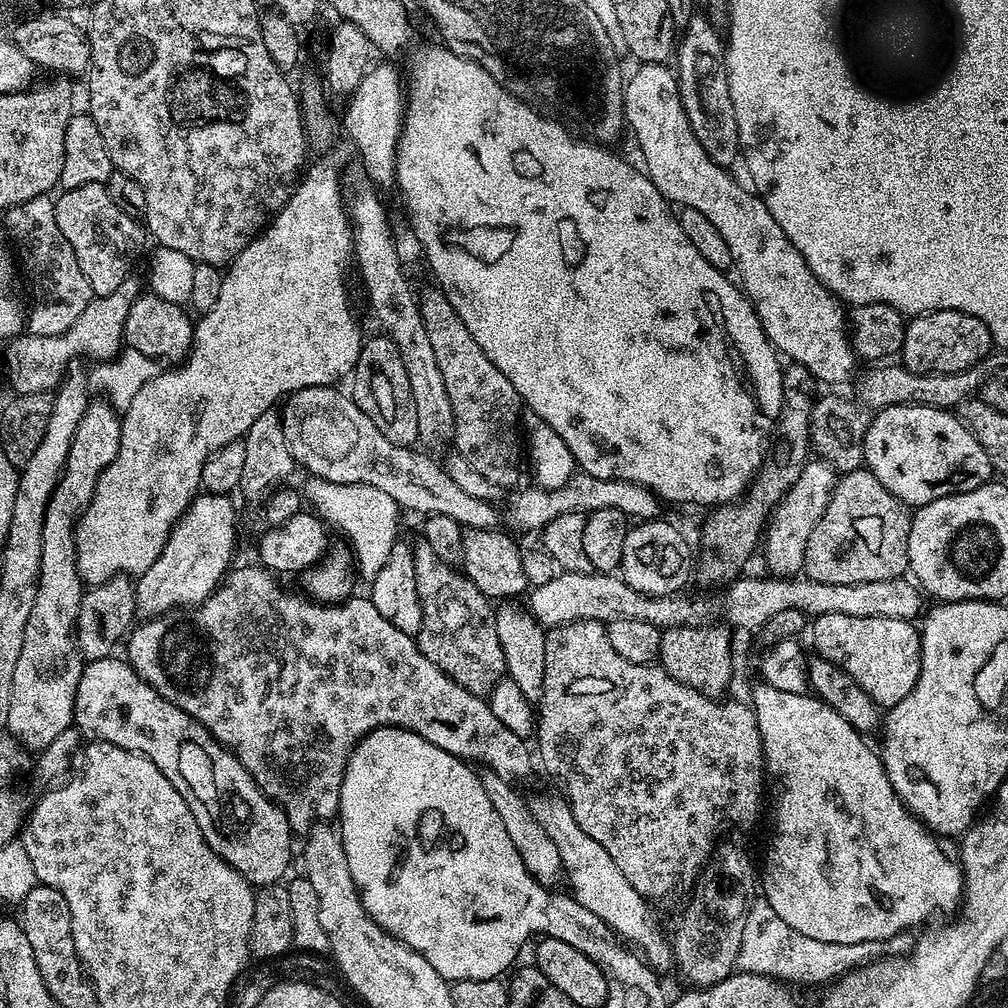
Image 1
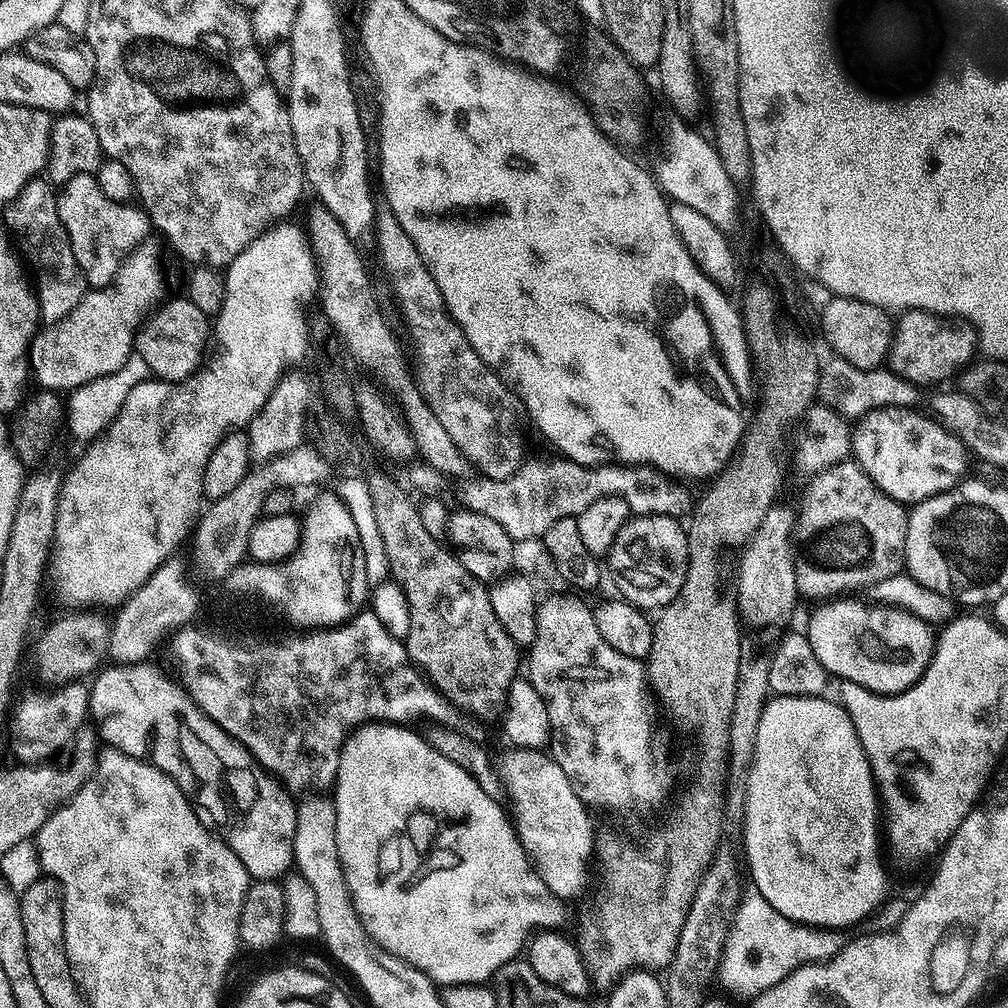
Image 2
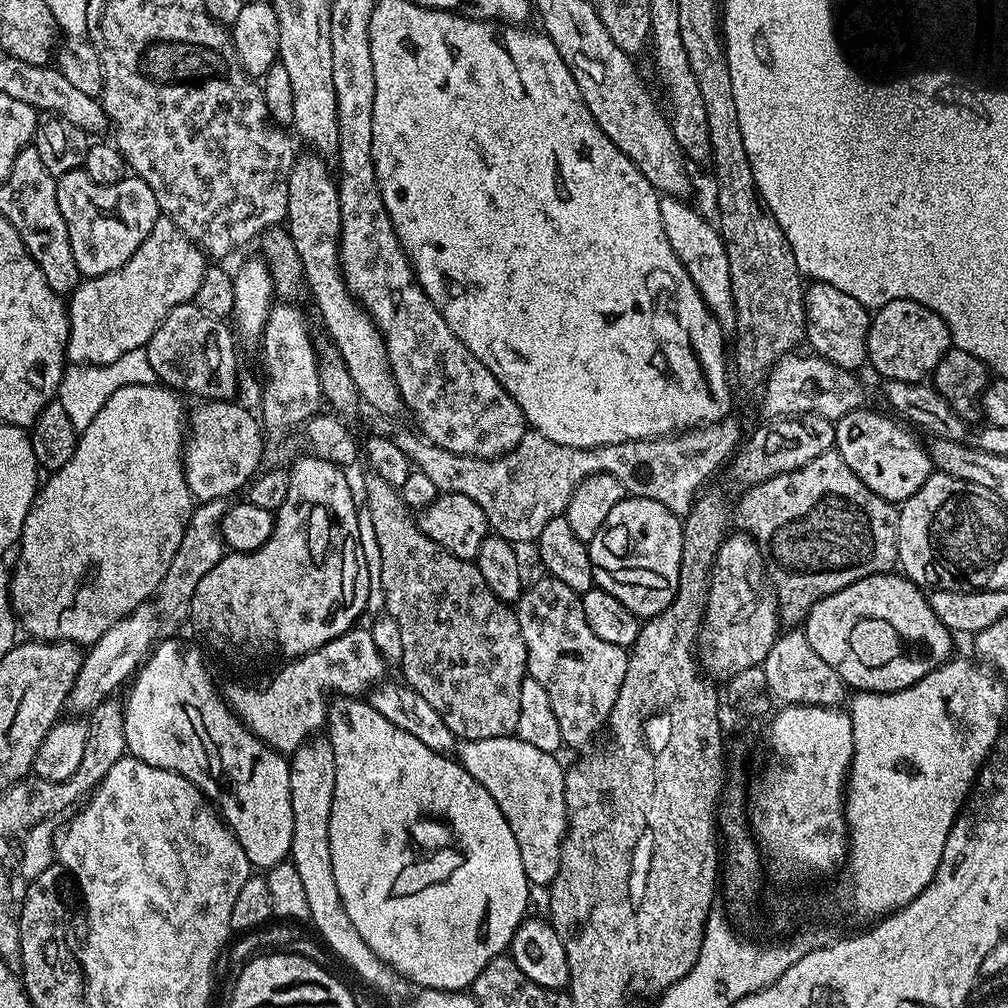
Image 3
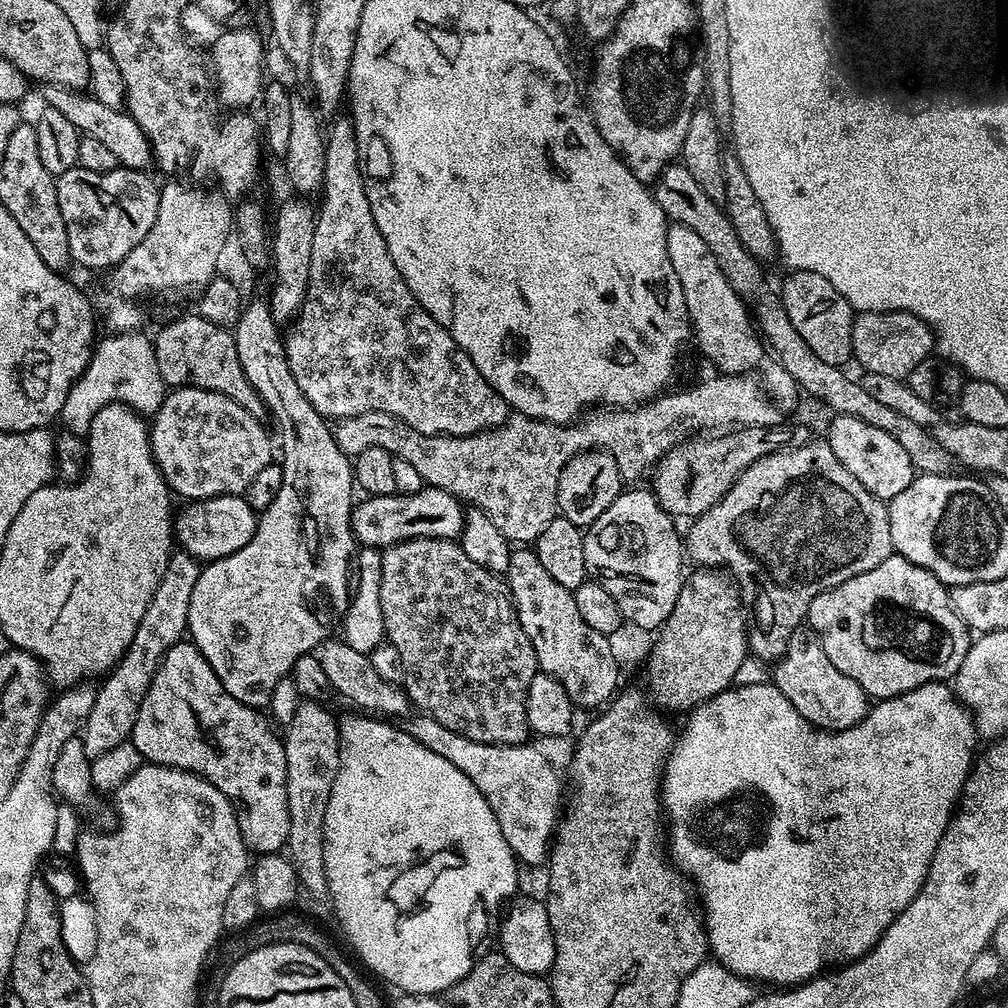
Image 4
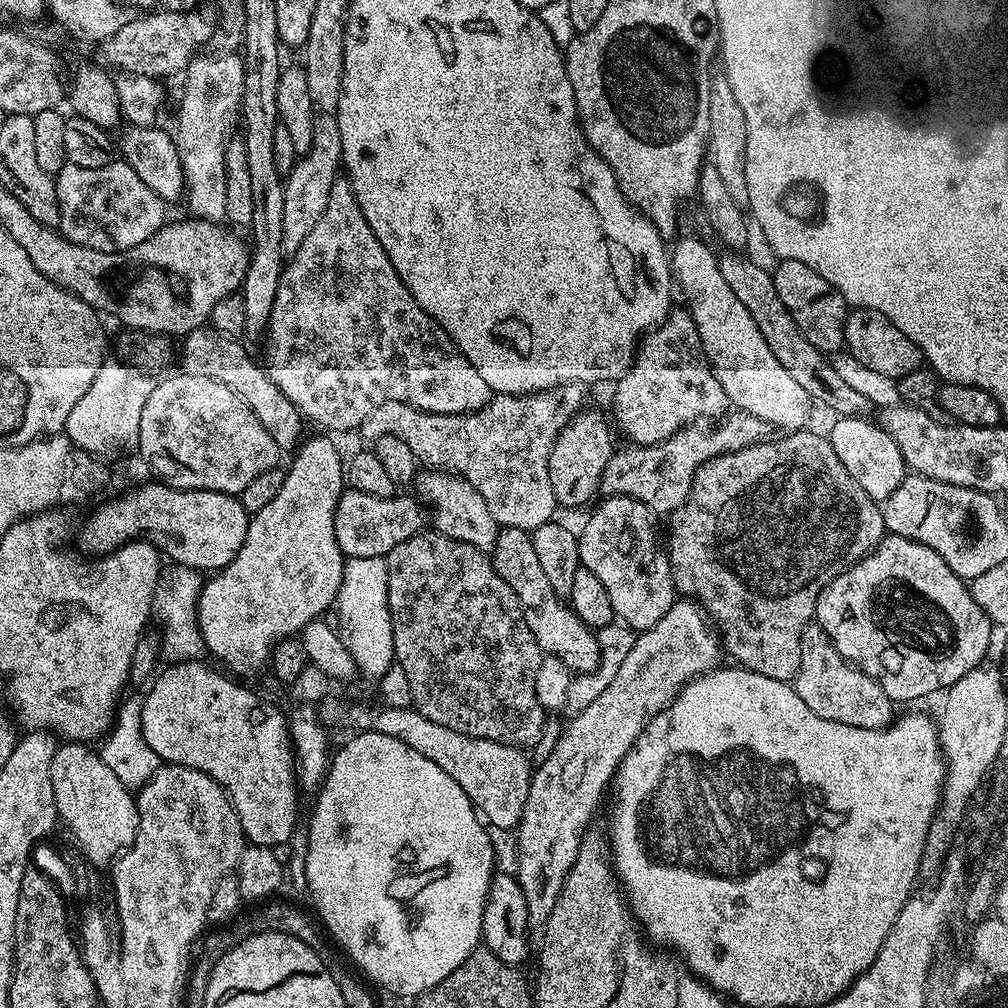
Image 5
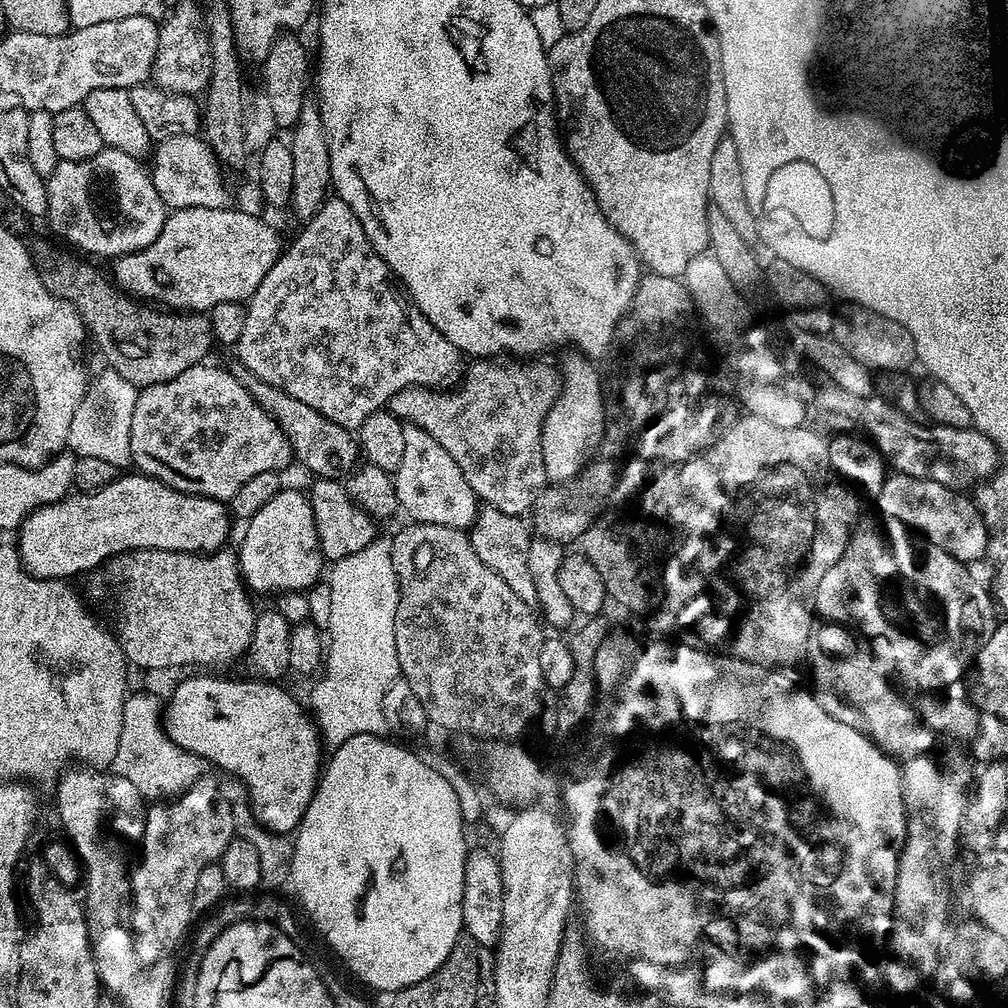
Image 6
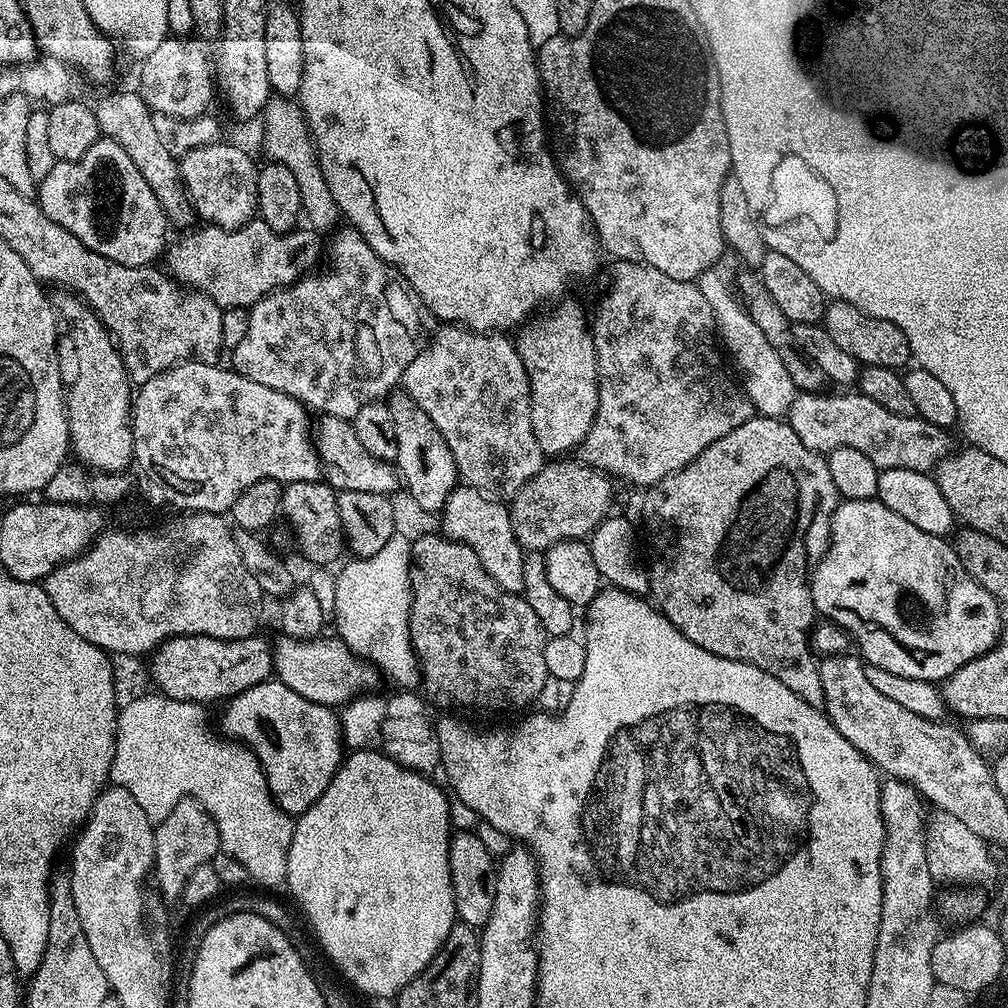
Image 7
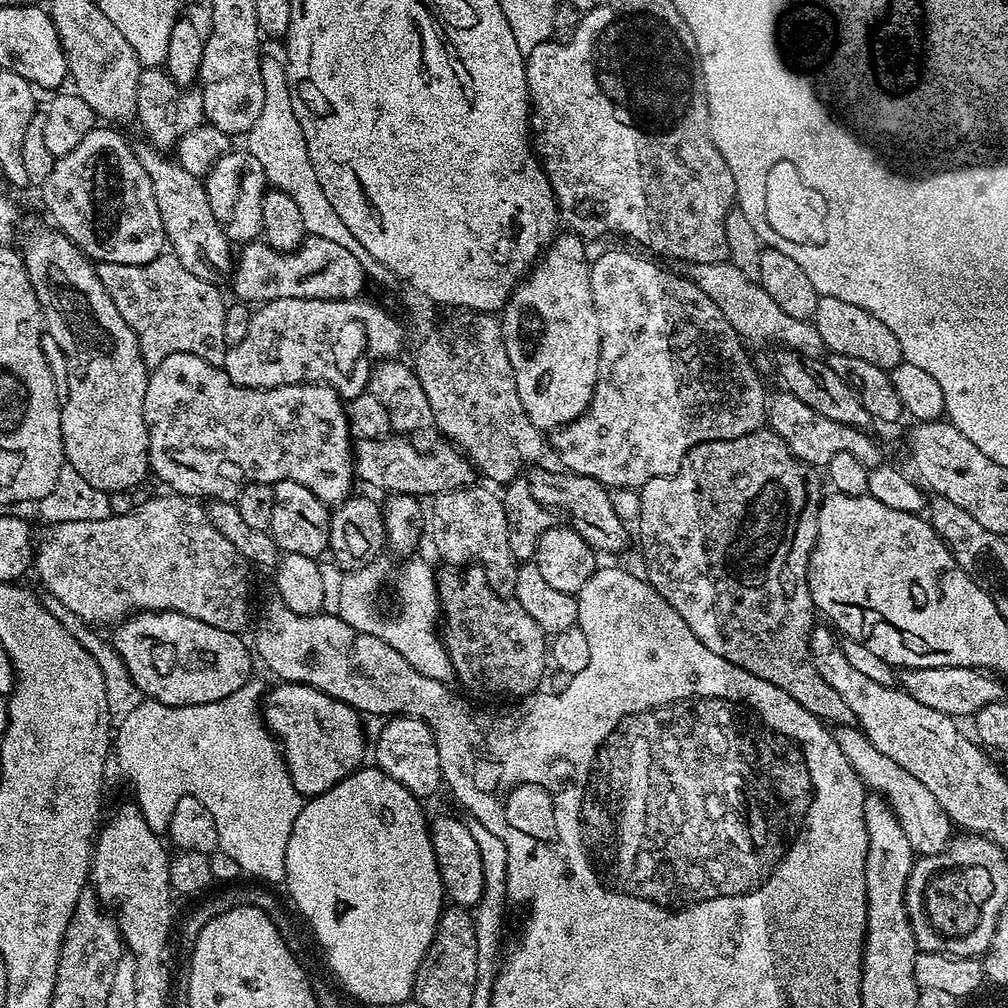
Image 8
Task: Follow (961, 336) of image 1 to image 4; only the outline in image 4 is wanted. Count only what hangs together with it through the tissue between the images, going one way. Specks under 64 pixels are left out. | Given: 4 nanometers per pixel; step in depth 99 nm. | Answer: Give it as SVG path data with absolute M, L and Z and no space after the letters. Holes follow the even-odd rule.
M862 312L852 322L852 355L855 363L861 364L864 372L886 374L889 378L907 381L910 370L918 362L929 359L934 352L934 332L922 318L912 312Z

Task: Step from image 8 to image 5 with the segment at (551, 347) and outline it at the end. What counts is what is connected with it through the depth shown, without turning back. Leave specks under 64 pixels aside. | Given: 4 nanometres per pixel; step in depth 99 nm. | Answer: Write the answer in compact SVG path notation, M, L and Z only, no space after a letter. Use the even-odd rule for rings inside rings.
M581 410L572 417L554 442L554 450L550 450L550 486L554 486L554 498L561 509L580 508L588 504L600 491L602 470L606 470L606 462L610 462L614 451L612 444L613 429L598 412Z

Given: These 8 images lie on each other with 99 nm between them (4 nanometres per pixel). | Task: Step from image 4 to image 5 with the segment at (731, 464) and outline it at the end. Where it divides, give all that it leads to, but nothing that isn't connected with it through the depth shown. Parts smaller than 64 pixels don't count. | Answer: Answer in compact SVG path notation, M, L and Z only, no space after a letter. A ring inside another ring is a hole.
M732 410L715 422L697 422L688 425L687 428L680 428L670 438L666 438L657 444L638 444L627 446L628 448L617 447L613 451L610 462L606 462L606 470L602 470L599 495L604 498L629 496L644 503L657 517L671 517L672 513L678 511L686 502L696 472L707 460L713 460L716 456L724 456L728 452L737 452L743 448L759 444L760 441L769 439L773 432L774 429L770 422L762 422L762 418L754 418L754 414L749 412Z

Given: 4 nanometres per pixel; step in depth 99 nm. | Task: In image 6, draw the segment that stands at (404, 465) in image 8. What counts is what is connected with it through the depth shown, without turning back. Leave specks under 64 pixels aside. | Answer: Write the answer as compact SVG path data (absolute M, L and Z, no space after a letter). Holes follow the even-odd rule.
M233 367L231 373L234 378L238 378L238 382L242 382L242 386L246 386L254 402L258 402L258 406L262 406L262 410L266 410L266 414L270 414L274 422L278 422L282 434L290 442L295 463L309 468L313 472L311 474L313 477L340 480L357 467L358 440L349 429L338 426L338 422L330 422L330 418L318 414L318 410L314 410L311 406L306 406L306 402L298 402L298 398L290 398L290 394L278 390L278 386L270 386L270 382L262 382L244 367Z

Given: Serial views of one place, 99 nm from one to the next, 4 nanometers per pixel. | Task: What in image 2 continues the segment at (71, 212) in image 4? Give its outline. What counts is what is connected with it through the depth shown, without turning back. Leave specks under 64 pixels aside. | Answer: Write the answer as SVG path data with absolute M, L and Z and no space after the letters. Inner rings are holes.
M95 175L70 178L70 182L59 189L56 205L58 218L62 218L62 226L66 226L74 258L89 289L104 288L112 283L128 253L149 239L150 221L143 207L106 198L106 194L98 190Z

